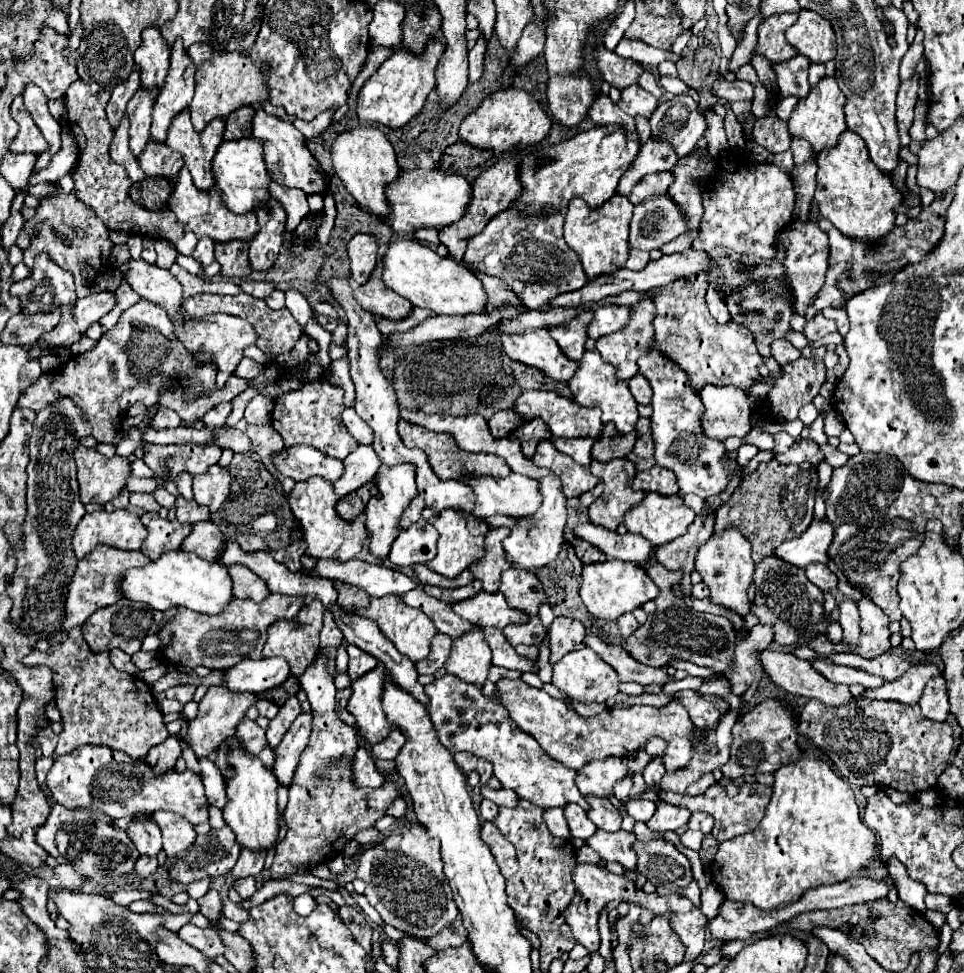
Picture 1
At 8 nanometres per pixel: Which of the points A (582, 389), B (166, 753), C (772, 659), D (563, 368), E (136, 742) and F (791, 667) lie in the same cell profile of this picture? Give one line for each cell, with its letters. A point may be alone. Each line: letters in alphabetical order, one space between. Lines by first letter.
A
B
C F
D
E

